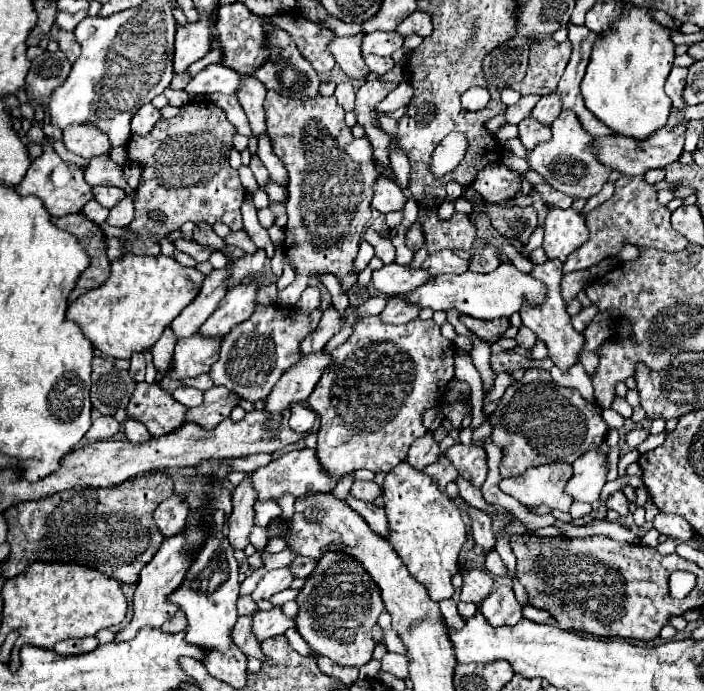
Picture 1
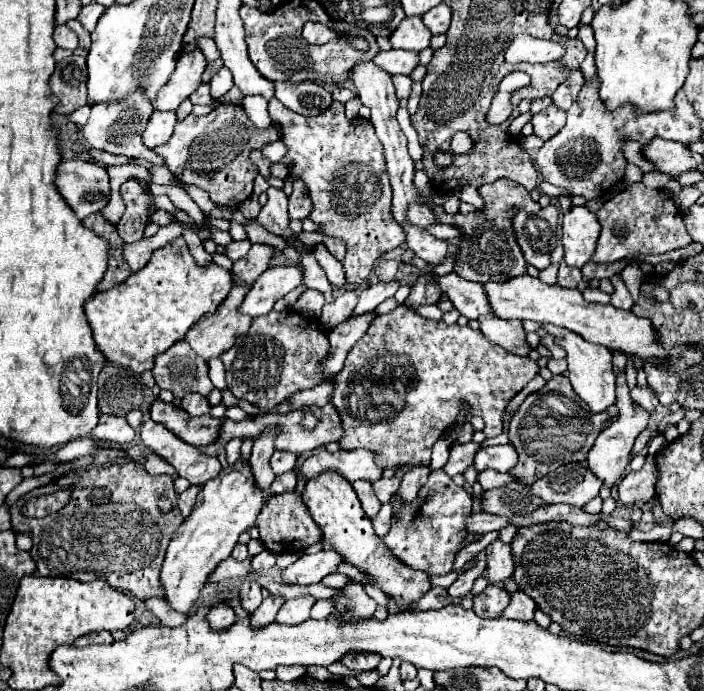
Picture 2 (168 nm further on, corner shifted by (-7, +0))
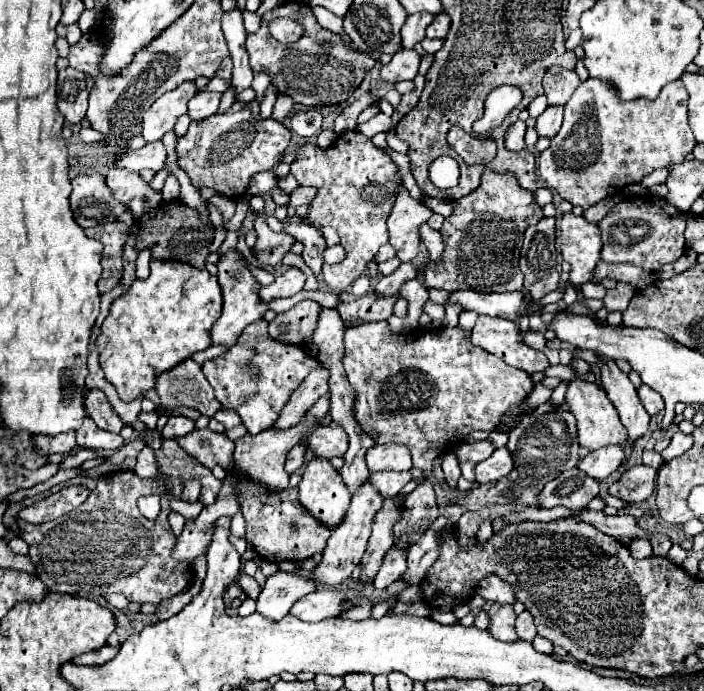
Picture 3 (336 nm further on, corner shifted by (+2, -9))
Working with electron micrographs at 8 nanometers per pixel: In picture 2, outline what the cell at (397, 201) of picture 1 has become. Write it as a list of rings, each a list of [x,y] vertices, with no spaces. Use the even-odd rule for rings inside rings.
[[[418,203],[410,205],[410,209],[408,209],[408,221],[412,225],[418,225],[418,227],[428,227],[428,225],[436,225],[438,223],[436,217],[434,217],[434,213],[432,213],[432,209],[426,207],[426,205],[418,205]]]

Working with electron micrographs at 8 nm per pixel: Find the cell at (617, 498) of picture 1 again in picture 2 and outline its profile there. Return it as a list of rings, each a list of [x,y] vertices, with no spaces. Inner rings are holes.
[[[654,455],[646,457],[646,463],[640,471],[630,471],[618,483],[618,501],[622,505],[636,505],[650,501],[656,487],[656,459]]]

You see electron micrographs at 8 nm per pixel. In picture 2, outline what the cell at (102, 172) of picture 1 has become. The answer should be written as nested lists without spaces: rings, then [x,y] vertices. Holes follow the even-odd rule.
[[[244,239],[244,241],[232,241],[230,245],[226,245],[226,255],[232,259],[232,261],[238,261],[240,257],[244,257],[248,253],[248,249],[252,247],[250,239]]]

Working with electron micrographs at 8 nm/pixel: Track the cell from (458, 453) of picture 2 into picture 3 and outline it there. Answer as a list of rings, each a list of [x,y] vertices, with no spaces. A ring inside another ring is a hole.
[[[481,440],[481,442],[475,442],[475,444],[467,444],[467,442],[461,442],[457,448],[455,448],[455,456],[459,460],[459,464],[463,462],[481,462],[485,460],[495,448],[487,442],[487,440]]]

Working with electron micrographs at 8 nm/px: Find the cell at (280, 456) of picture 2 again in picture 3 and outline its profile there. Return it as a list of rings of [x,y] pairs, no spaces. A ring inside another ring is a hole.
[[[297,444],[289,454],[287,454],[287,462],[285,462],[285,472],[293,474],[297,468],[301,468],[305,462],[305,446]]]

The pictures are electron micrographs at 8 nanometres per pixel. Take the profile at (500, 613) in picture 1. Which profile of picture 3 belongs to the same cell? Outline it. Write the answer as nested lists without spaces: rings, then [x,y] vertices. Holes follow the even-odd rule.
[[[523,610],[521,614],[517,614],[517,620],[515,620],[515,634],[519,636],[519,640],[527,640],[527,642],[533,642],[537,630],[535,630],[535,624],[533,624],[533,618],[527,610]]]

